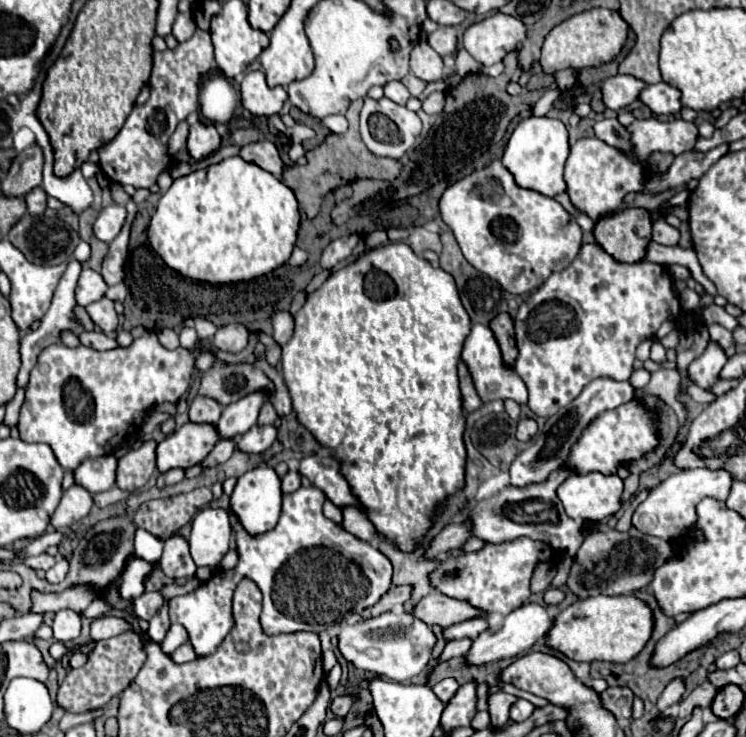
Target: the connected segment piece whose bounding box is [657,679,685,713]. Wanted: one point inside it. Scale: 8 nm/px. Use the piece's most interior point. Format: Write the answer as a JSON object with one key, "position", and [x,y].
{"position":[672,695]}

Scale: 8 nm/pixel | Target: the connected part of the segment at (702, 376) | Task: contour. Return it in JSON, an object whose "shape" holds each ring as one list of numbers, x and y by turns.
{"shape":[[711,341,707,345,707,349,703,351,701,357,697,357,691,365,689,365,689,375,691,379,703,387,703,389,709,389,719,377,719,371,723,367,723,363,727,361,727,355,725,351,719,347,719,343]]}

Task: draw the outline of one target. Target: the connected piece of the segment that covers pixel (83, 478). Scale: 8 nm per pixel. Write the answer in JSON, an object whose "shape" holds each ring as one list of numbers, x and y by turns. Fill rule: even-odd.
{"shape":[[105,455,99,459,85,459,73,473,75,483,87,487,87,491,91,493,101,493,115,485,115,471,117,471,117,457]]}

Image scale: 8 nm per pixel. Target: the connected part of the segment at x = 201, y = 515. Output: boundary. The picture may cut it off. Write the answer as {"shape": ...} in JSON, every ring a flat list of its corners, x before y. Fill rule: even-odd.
{"shape":[[207,507,195,515,189,545,197,567,217,567,223,555,229,551,229,541,231,523,225,509]]}

